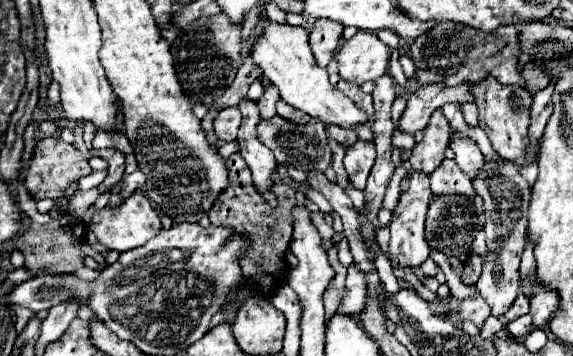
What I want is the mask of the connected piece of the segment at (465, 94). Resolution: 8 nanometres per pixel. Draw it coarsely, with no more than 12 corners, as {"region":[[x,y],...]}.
{"region":[[470,83],[420,85],[400,129],[422,131],[434,109],[474,101]]}

